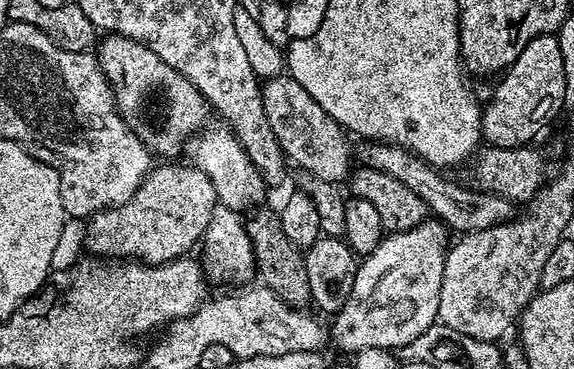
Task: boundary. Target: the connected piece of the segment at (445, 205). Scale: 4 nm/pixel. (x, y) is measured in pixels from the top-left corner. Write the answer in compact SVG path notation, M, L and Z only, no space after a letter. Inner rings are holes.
M369 140L361 145L361 148L358 148L358 160L363 167L382 170L382 174L390 174L390 178L398 178L402 186L410 186L410 190L414 190L414 194L422 198L429 213L453 233L463 234L484 230L513 215L512 201L501 199L494 193L475 190L473 187L466 188L454 180L447 180L444 177L447 175L441 174L433 165L425 164L419 156L405 152L403 148L397 148L395 144L386 144L383 140Z

